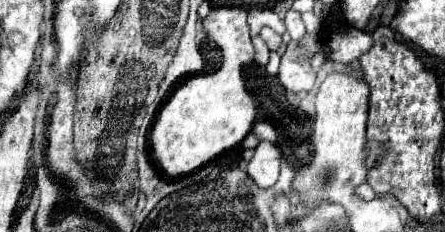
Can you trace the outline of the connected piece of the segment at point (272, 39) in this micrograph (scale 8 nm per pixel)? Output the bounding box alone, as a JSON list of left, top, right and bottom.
[259,28,281,50]

